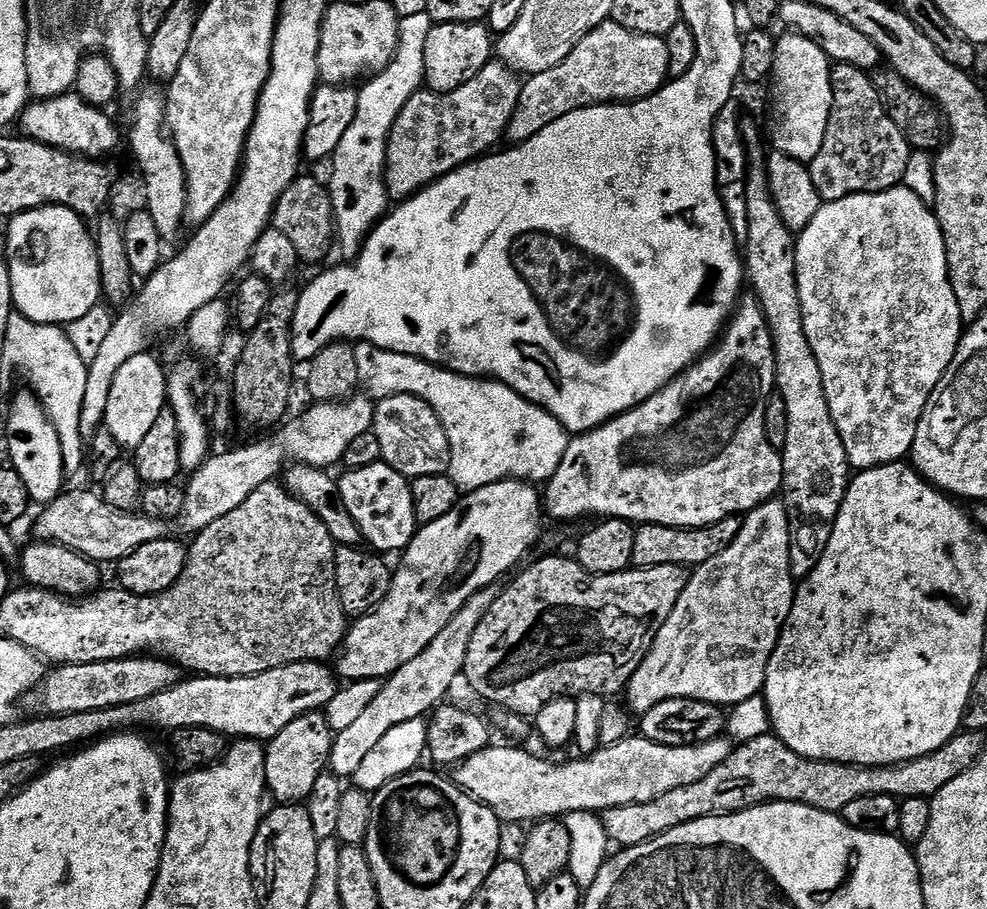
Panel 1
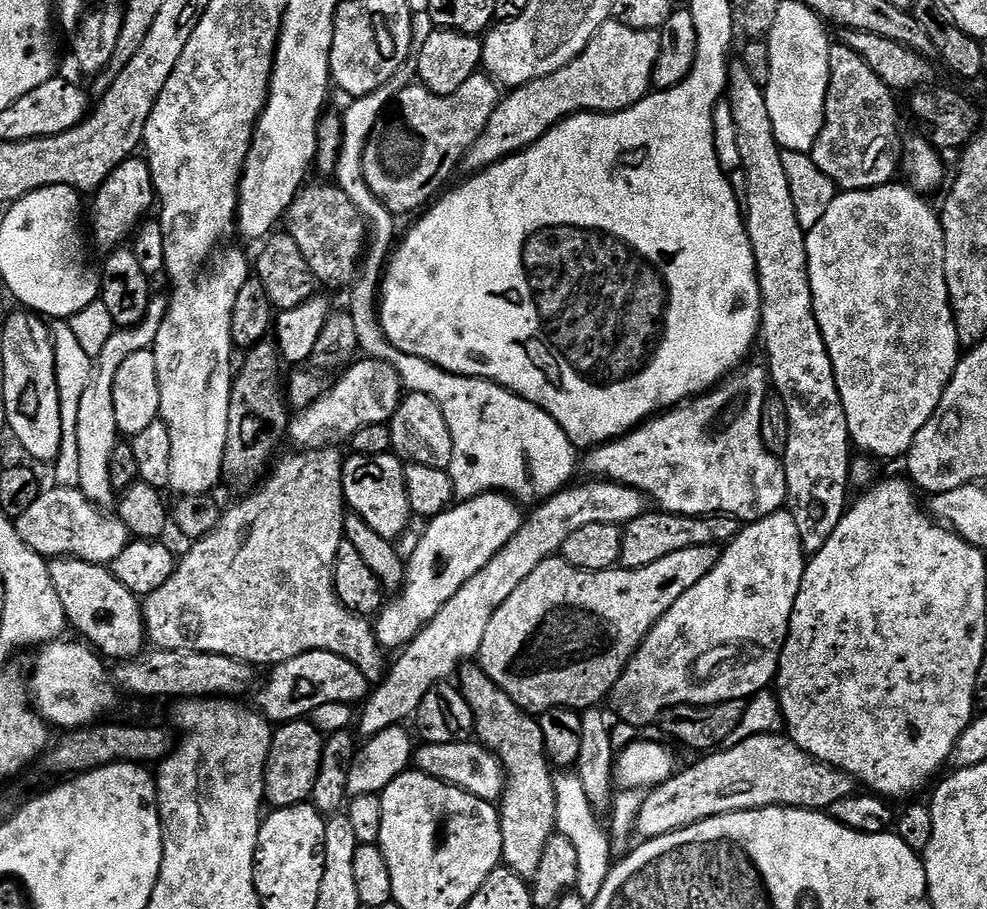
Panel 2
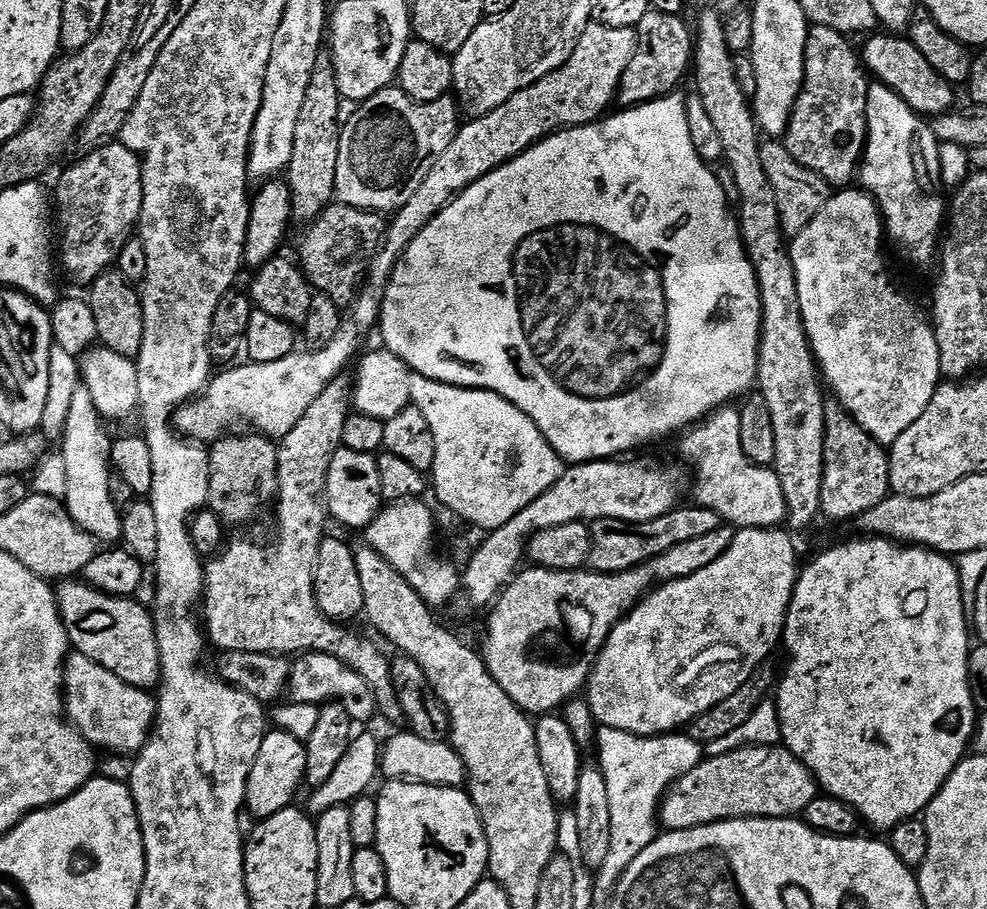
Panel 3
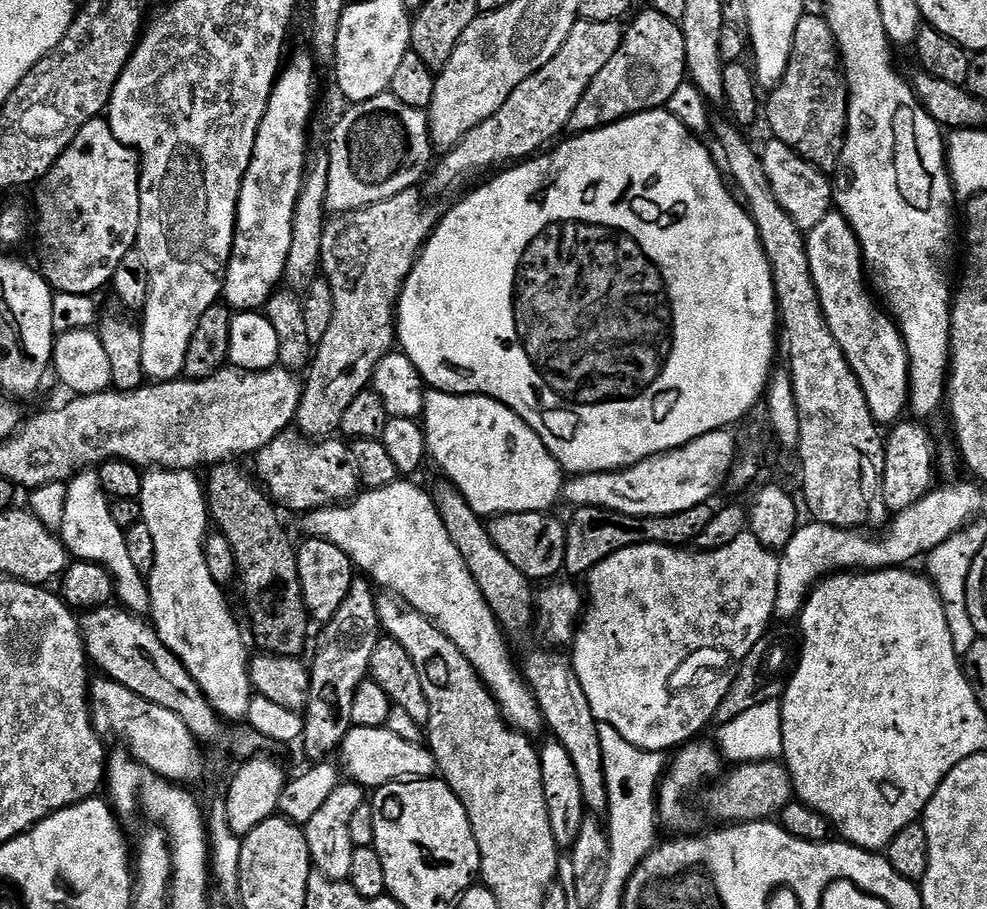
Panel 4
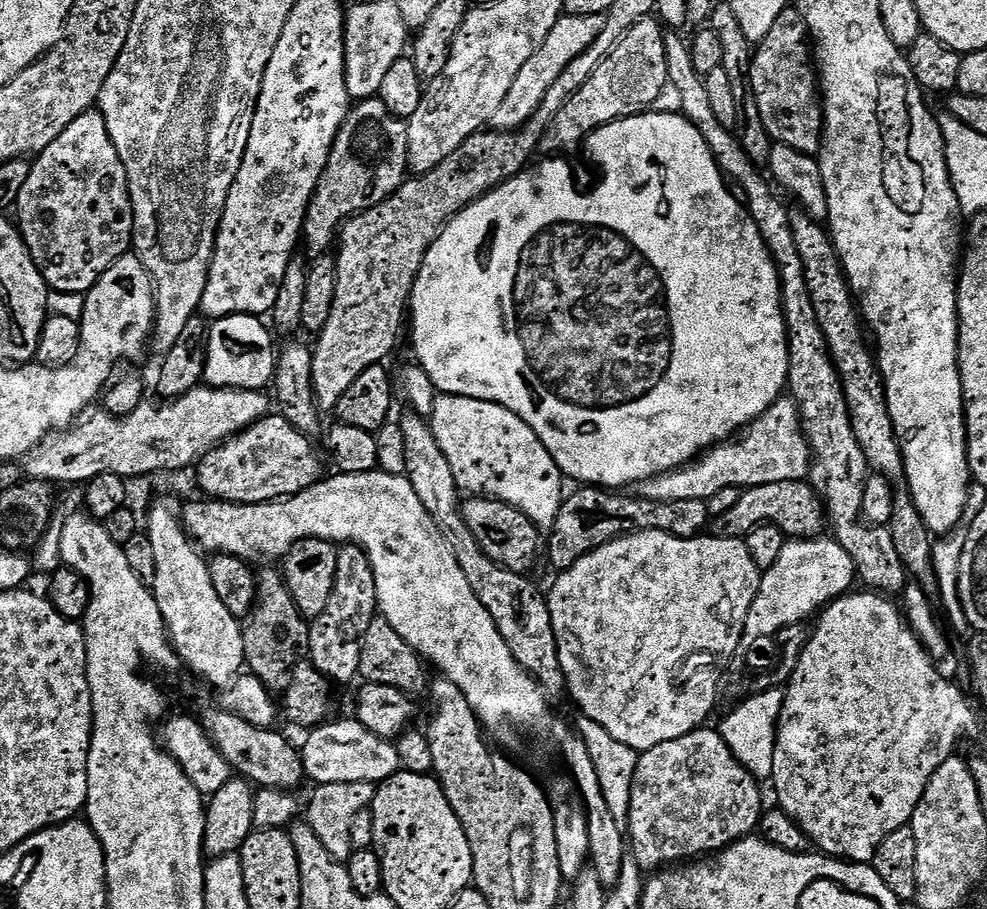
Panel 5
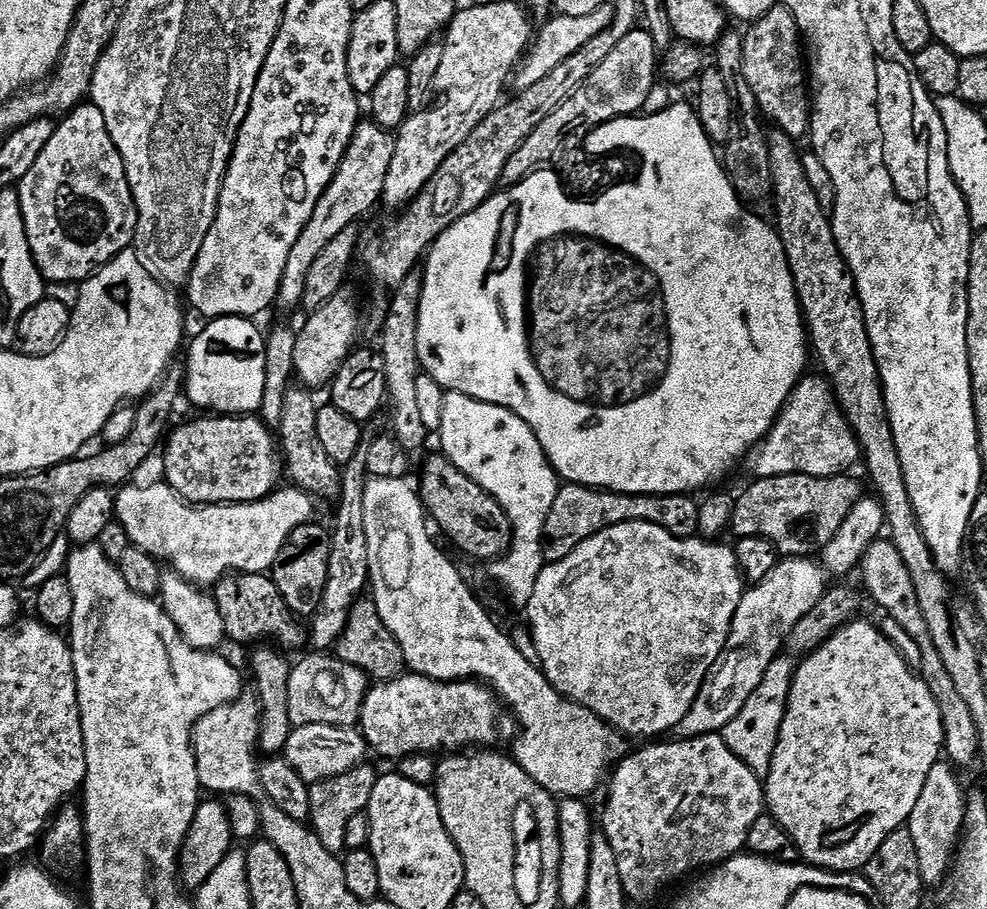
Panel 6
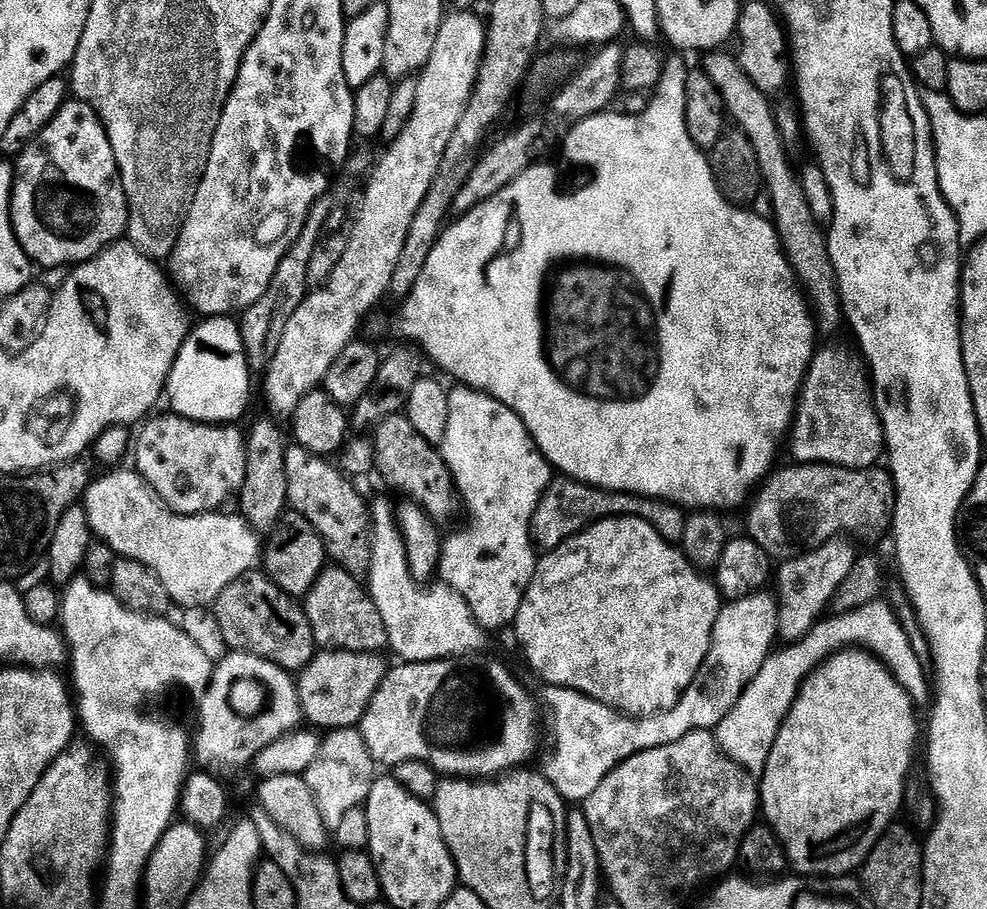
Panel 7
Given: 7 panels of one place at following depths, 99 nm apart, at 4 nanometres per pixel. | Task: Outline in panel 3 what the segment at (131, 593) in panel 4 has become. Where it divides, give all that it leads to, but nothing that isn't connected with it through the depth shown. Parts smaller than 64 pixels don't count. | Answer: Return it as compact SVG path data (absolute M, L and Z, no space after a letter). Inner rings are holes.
M80 384L74 390L71 410L67 416L66 427L62 435L63 446L60 453L66 460L68 478L67 494L64 505L75 524L84 532L91 534L101 543L117 543L121 536L121 511L112 503L108 491L108 480L111 471L112 441L101 424L98 413L87 387Z

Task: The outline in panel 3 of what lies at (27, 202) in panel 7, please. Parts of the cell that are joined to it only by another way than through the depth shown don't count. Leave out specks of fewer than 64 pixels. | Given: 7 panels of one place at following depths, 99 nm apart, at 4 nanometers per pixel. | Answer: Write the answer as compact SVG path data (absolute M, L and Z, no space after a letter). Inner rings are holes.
M109 142L100 145L99 148L93 148L87 154L81 158L77 164L72 164L64 173L60 176L60 185L54 189L54 204L58 209L58 222L60 218L60 224L64 227L64 237L59 237L58 240L58 260L62 265L64 263L64 268L77 280L78 283L84 284L84 286L91 285L92 282L99 278L104 272L108 271L119 261L120 251L126 246L126 242L133 239L134 233L137 231L140 215L144 209L144 187L142 186L142 170L144 165L142 163L141 157L137 156L136 153L130 151L126 145L122 142Z

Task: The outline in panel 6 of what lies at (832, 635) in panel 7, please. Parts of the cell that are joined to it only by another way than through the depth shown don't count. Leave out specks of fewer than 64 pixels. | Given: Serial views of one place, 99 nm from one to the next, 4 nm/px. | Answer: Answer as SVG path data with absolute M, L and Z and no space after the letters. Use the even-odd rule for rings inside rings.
M784 654L773 658L754 694L746 698L746 706L742 706L736 717L722 729L724 741L730 750L734 750L734 754L738 754L738 758L742 758L742 762L746 762L746 766L750 766L750 770L754 770L754 774L761 778L768 775L782 722L786 718L788 691L792 689L794 675L794 664L790 661L792 660Z

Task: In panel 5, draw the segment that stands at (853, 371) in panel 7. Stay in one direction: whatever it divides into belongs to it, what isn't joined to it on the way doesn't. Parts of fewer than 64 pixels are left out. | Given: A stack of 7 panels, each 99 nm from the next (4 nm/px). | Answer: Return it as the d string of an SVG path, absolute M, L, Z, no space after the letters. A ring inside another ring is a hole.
M781 398L775 400L770 410L766 410L753 424L748 425L739 438L729 439L715 448L708 449L683 468L675 468L672 472L641 480L638 492L644 499L654 502L708 501L714 498L714 494L718 494L718 490L727 488L747 490L770 486L770 482L807 481L813 463L814 449L804 435L799 403L792 398Z

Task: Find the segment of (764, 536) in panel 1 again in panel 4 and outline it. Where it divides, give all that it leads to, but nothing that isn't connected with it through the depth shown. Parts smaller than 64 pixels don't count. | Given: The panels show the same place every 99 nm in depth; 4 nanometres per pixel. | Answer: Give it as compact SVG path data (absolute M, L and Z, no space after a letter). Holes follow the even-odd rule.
M746 530L738 538L734 538L734 542L721 548L685 550L683 547L671 548L668 544L635 544L618 550L610 558L598 562L598 566L594 566L592 571L587 573L586 596L590 603L583 613L570 645L572 669L578 674L578 682L582 682L582 690L586 690L586 698L590 701L590 710L594 710L594 718L601 724L614 726L614 730L618 730L618 734L622 734L626 742L647 752L667 753L668 748L676 750L697 739L703 733L700 731L708 723L713 723L719 704L727 696L729 684L739 673L740 664L750 654L755 644L769 635L768 627L776 616L779 573L780 556L773 549L762 546L762 542L758 542L758 538L751 530ZM691 676L700 676L700 680L692 684ZM691 684L692 688L688 688Z

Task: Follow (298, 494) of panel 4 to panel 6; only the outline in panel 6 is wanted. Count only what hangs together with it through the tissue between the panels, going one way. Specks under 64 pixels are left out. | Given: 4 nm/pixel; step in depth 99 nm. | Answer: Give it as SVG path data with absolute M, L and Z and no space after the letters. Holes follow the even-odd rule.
M228 414L232 416L224 416L221 420L196 420L193 424L184 424L176 433L167 441L168 452L164 456L166 483L181 496L184 501L190 504L253 504L255 500L264 500L277 491L278 485L281 483L280 472L282 476L282 456L278 451L278 440L274 435L273 429L265 424L259 415L253 414Z

